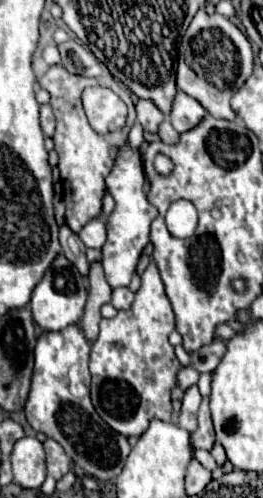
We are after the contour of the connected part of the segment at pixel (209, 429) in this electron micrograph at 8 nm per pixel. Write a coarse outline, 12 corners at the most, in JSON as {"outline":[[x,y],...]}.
{"outline":[[209,396],[199,408],[199,428],[191,434],[191,444],[211,450],[215,444],[209,414]]}

